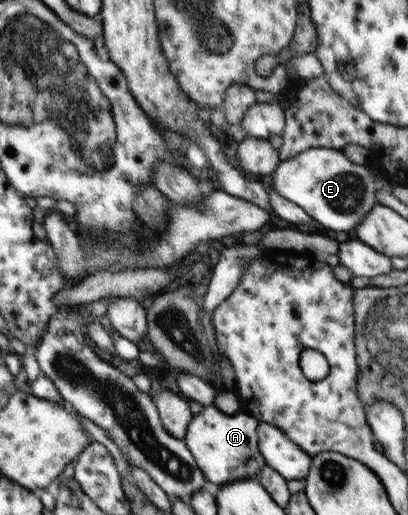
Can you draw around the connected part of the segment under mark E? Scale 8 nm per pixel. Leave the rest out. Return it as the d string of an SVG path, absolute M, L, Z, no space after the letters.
M310 148L289 160L282 160L271 175L273 182L269 188L273 192L303 208L327 230L354 232L371 208L378 204L375 194L379 185L370 166L349 161L340 149Z

